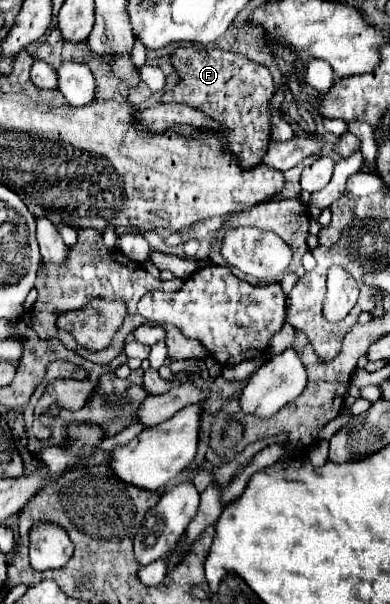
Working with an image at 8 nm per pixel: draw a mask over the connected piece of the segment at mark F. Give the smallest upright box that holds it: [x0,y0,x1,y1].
[162,47,276,169]

